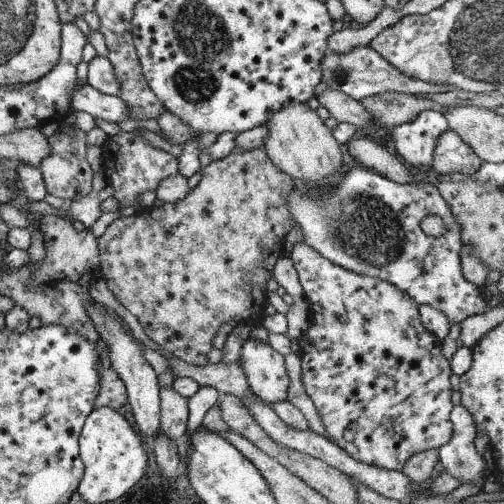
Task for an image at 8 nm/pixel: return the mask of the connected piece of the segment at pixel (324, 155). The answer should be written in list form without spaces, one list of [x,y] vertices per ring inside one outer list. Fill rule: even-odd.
[[[307,103],[284,104],[282,110],[269,116],[264,124],[268,126],[268,136],[264,140],[266,152],[270,162],[278,170],[282,170],[292,177],[302,188],[315,187],[318,182],[324,187],[325,177],[338,175],[342,168],[342,150],[336,138],[332,136],[332,129],[328,128],[316,111]]]

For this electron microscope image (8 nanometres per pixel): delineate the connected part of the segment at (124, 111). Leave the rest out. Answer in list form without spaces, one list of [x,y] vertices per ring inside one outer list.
[[[77,82],[72,98],[70,98],[70,106],[76,111],[84,111],[90,113],[93,118],[102,118],[106,122],[114,122],[120,124],[124,118],[130,117],[128,114],[128,106],[120,97],[107,95],[98,92],[92,88],[90,84],[80,84]]]

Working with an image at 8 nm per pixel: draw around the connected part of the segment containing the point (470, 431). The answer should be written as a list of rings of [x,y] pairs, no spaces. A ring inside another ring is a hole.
[[[454,405],[450,420],[454,428],[452,438],[438,449],[444,470],[461,485],[479,482],[484,485],[490,472],[485,458],[474,446],[478,430],[472,414],[464,406]]]

